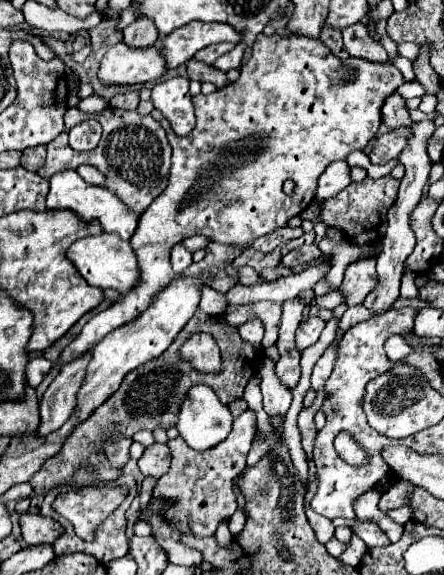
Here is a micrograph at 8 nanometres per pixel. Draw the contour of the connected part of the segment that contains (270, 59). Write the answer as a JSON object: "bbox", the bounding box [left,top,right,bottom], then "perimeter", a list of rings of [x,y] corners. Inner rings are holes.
{"bbox":[57,33,405,365],"perimeter":[[[263,33],[255,39],[253,53],[239,71],[241,75],[235,83],[229,83],[209,95],[195,97],[197,125],[185,137],[175,135],[161,111],[151,111],[151,115],[159,119],[167,131],[167,139],[173,149],[173,165],[165,191],[139,217],[139,225],[131,237],[133,251],[141,263],[143,281],[137,289],[133,289],[133,293],[123,295],[109,309],[93,315],[75,341],[65,347],[57,365],[65,365],[67,361],[83,355],[109,331],[125,325],[125,321],[131,321],[131,317],[137,317],[147,309],[149,301],[153,301],[153,293],[157,293],[161,285],[167,285],[169,277],[175,277],[169,265],[169,249],[181,239],[203,235],[215,243],[249,247],[255,239],[271,233],[273,229],[285,227],[291,217],[305,211],[315,199],[317,179],[325,167],[337,159],[347,159],[351,151],[365,149],[369,141],[375,139],[381,127],[381,107],[385,99],[405,83],[401,71],[391,63],[373,63],[357,57],[343,61],[319,41],[307,37],[267,37]],[[287,179],[297,185],[293,195],[285,195],[281,189]]]}

